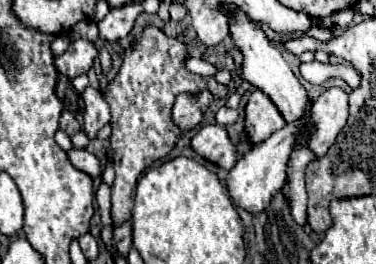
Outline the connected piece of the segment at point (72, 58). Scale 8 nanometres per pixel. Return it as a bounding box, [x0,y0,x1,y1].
[54,39,98,79]

